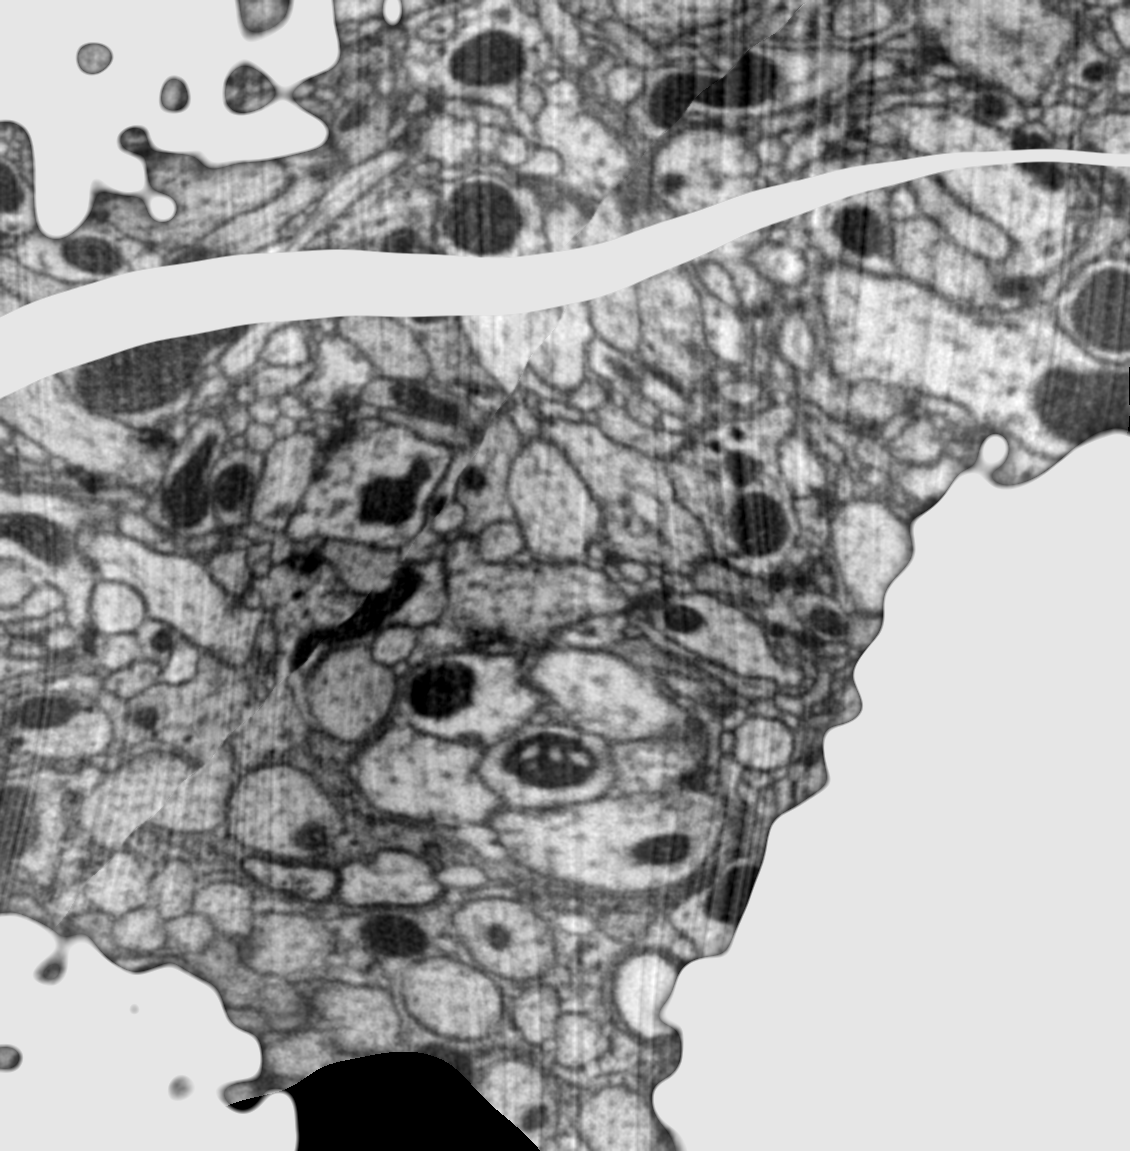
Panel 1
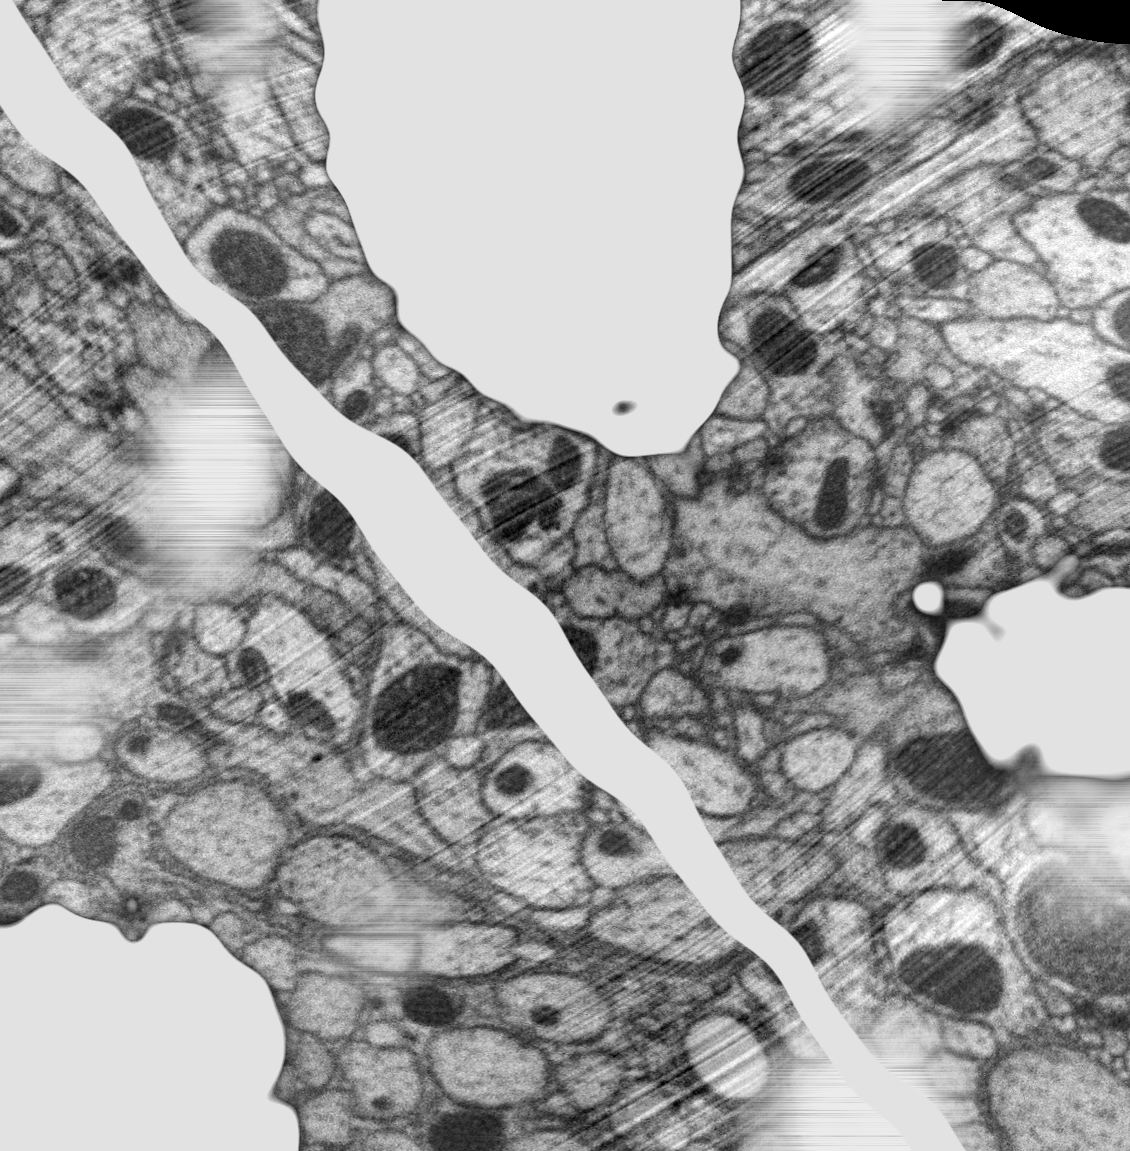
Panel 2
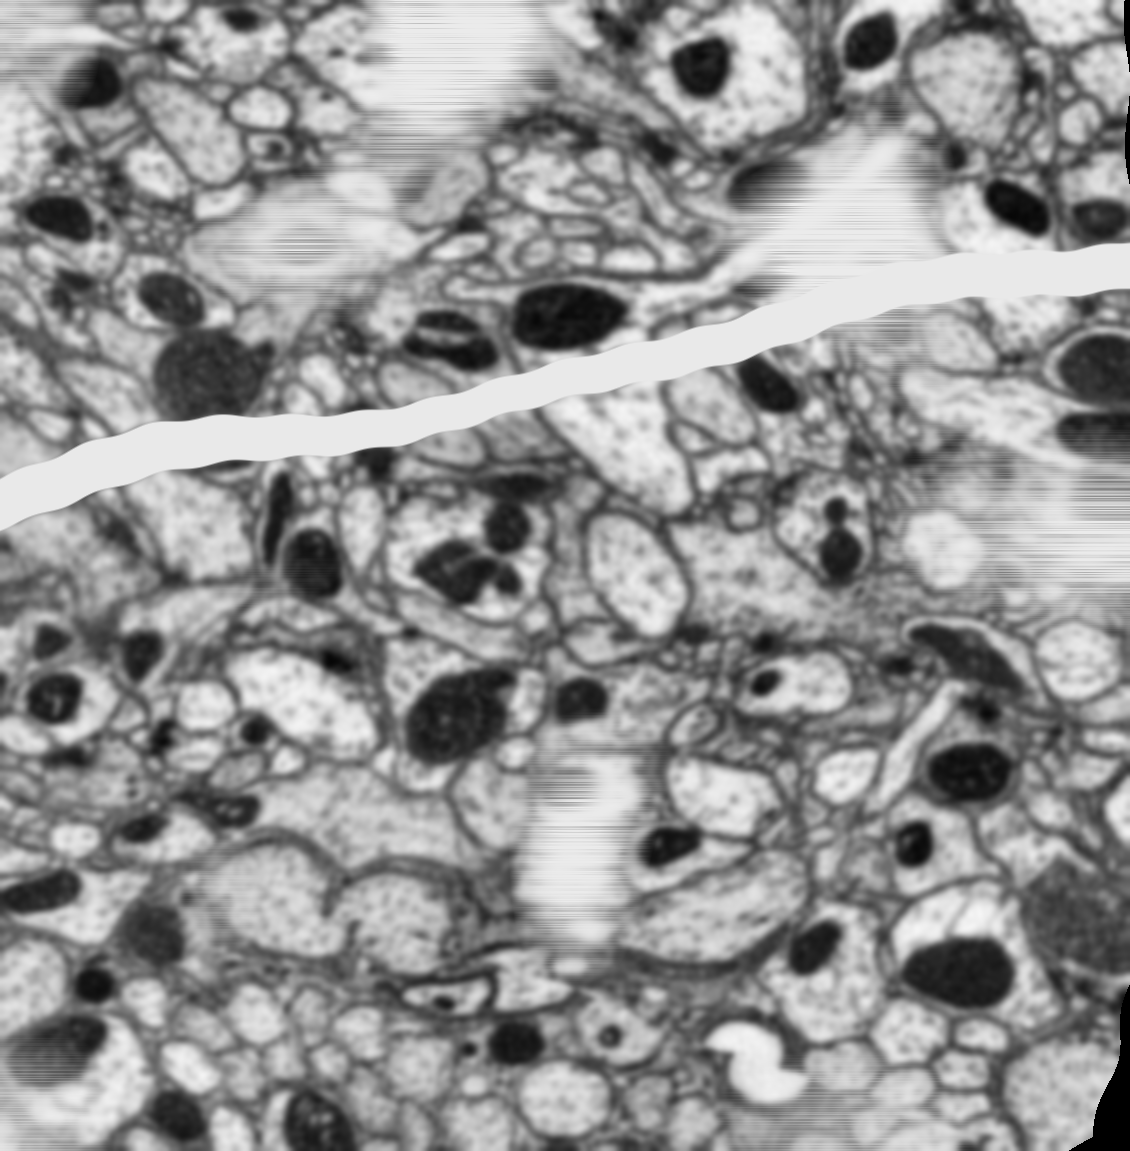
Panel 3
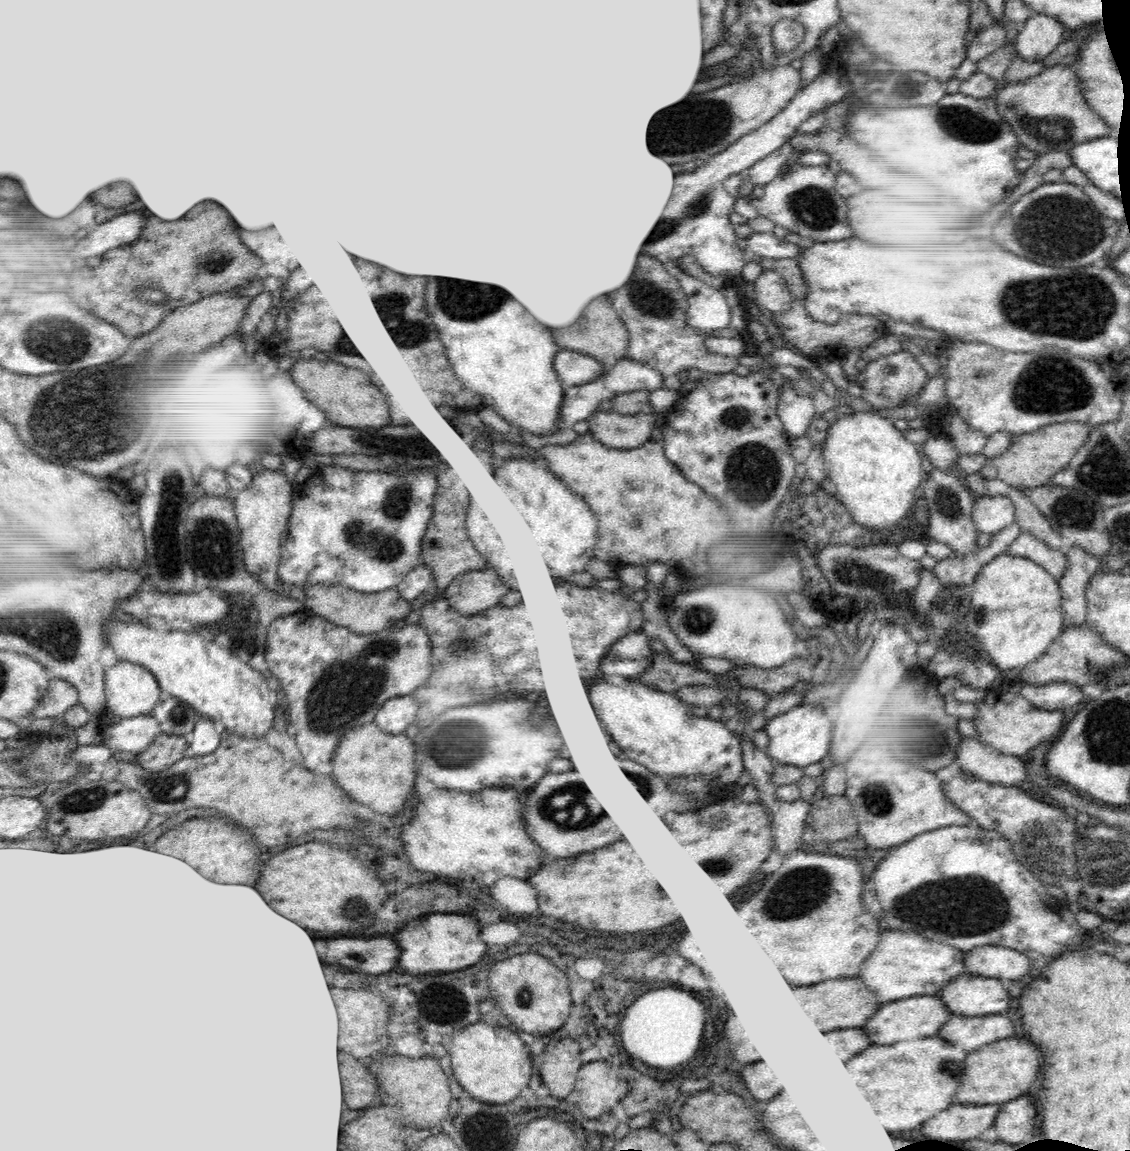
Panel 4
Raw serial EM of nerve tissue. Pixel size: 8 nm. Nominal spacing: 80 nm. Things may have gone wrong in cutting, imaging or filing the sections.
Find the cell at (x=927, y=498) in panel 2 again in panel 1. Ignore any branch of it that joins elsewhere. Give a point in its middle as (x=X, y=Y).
(x=877, y=556)

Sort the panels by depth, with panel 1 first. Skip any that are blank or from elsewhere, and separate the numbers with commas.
1, 4, 3, 2

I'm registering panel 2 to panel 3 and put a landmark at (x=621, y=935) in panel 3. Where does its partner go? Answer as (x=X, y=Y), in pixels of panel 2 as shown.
(x=584, y=927)

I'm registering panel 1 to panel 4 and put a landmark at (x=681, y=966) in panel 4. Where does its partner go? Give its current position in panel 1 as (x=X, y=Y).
(x=671, y=934)

